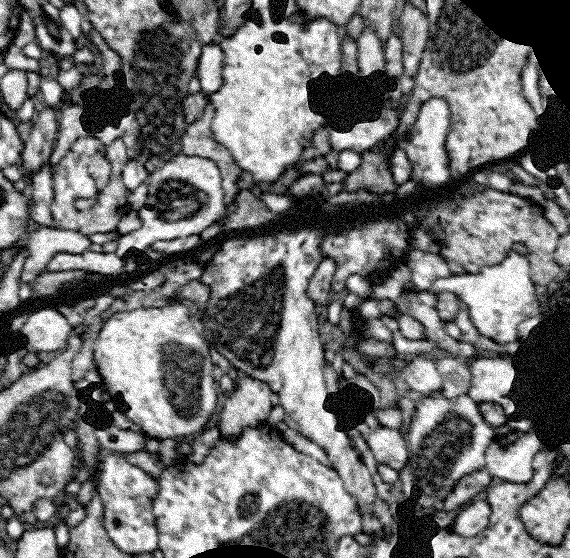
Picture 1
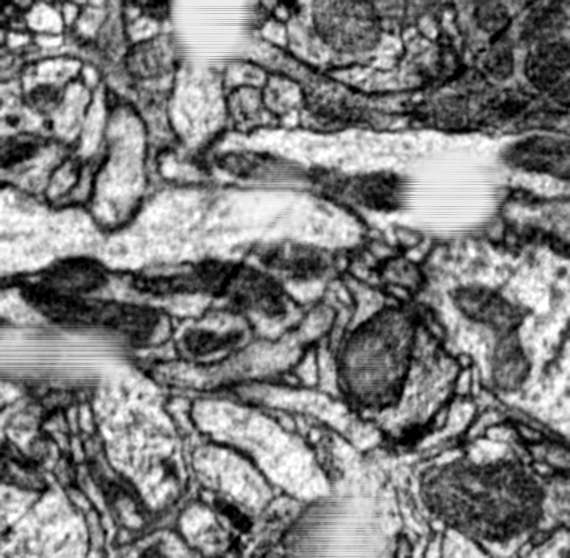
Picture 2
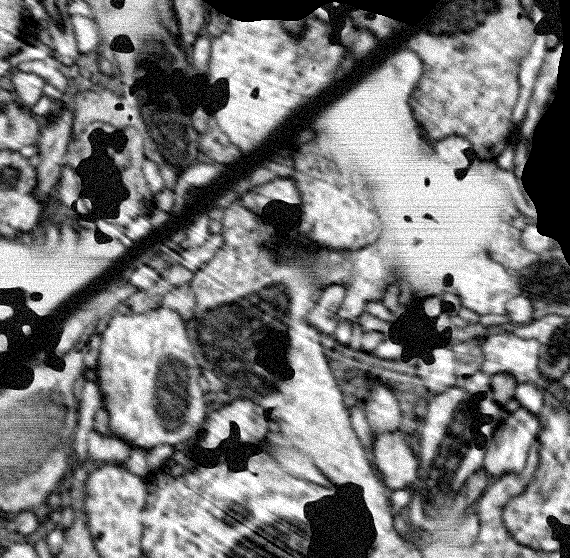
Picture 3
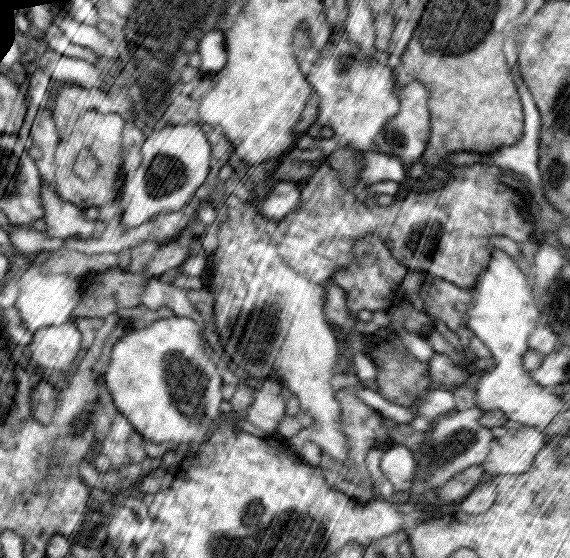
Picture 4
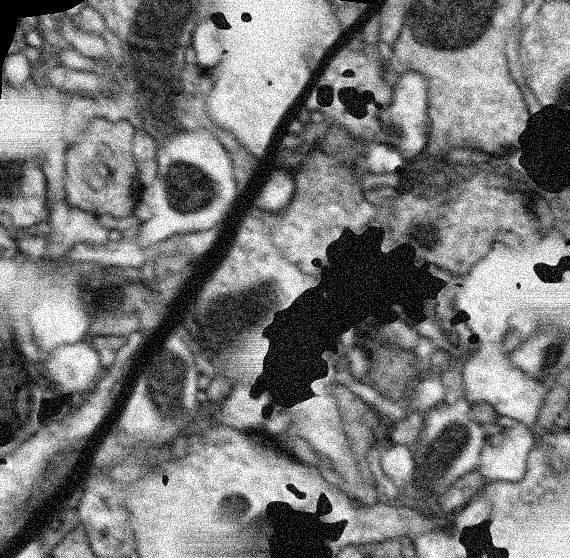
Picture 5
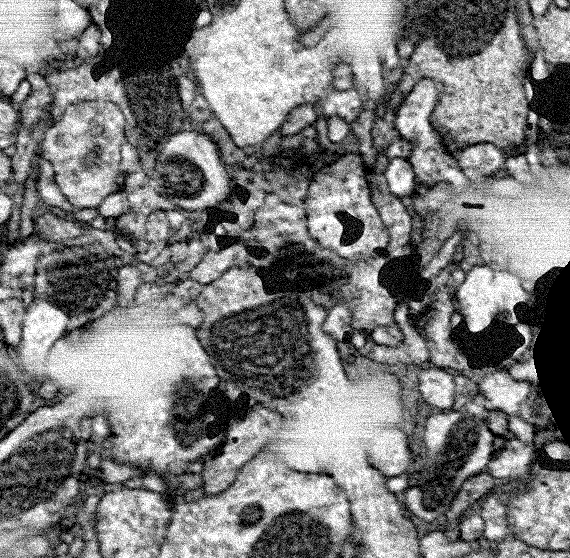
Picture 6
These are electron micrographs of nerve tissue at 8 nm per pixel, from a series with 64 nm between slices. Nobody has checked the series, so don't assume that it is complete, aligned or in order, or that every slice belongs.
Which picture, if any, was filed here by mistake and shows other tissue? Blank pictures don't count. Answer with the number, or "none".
2

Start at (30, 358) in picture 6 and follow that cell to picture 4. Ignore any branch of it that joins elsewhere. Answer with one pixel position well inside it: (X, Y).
(49, 292)

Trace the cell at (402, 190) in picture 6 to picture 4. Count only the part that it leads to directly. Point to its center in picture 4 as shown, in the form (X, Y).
(378, 168)

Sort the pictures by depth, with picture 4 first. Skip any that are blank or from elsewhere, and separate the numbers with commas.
4, 5, 1, 3, 6

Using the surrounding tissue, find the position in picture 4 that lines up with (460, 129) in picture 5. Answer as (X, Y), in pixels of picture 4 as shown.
(457, 132)

